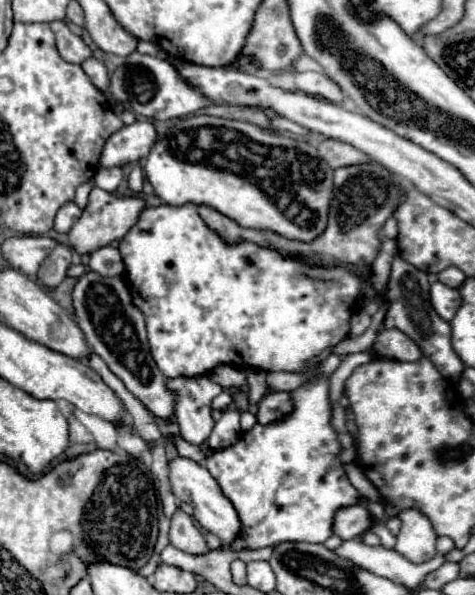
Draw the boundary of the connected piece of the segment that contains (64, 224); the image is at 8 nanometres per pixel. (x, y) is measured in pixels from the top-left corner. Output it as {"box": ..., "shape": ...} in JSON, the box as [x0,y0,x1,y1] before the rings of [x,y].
{"box":[54,202,82,234],"shape":[[[66,202],[66,204],[58,210],[58,214],[56,214],[54,230],[68,234],[68,232],[70,232],[70,228],[74,226],[74,222],[80,218],[80,214],[82,214],[82,210],[78,208],[78,204],[76,204],[76,202]]]}

